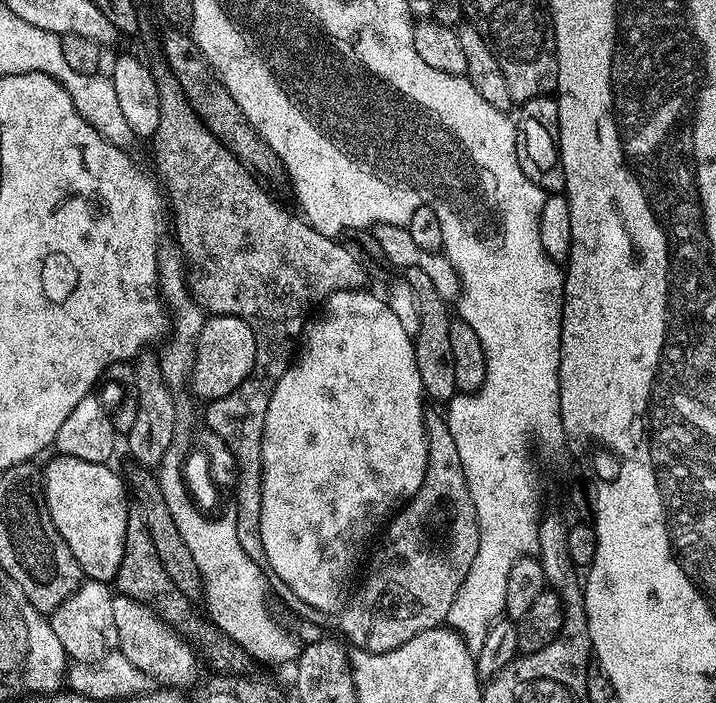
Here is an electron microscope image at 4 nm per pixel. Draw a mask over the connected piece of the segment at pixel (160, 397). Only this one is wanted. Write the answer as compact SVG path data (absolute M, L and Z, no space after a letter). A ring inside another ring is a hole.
M152 350L141 351L134 360L134 382L138 386L138 414L134 417L134 426L126 433L128 452L136 459L133 461L140 466L159 465L167 457L164 455L171 450L172 439L176 436L176 400L172 397L171 386L168 385L169 377L166 375L166 368L160 365L161 357L156 357L150 351Z

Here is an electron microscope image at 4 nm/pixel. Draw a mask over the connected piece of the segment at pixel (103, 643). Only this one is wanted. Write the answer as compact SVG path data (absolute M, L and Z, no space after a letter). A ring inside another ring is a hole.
M85 579L77 592L70 594L62 606L50 613L52 629L58 634L58 642L62 642L65 657L76 662L91 662L100 660L117 647L118 626L114 626L113 595L113 589L105 581Z

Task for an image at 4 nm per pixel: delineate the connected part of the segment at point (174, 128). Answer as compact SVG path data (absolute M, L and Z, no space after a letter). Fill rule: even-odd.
M158 58L154 62L151 61L150 67L156 79L156 85L158 86L158 102L160 103L158 130L150 138L152 152L156 155L157 173L155 172L155 175L158 177L158 180L158 175L160 175L161 181L159 180L159 183L162 185L163 195L166 197L167 207L168 204L172 207L172 224L176 227L174 240L175 243L179 244L180 253L184 256L189 293L192 299L204 309L205 313L214 316L241 316L250 326L250 330L254 330L256 366L253 368L252 373L236 387L239 392L248 392L248 396L233 396L232 393L226 394L220 400L209 403L208 407L210 407L212 412L216 412L216 416L264 416L268 409L272 388L278 382L278 378L282 378L282 374L287 370L290 361L293 359L294 353L298 348L298 341L303 333L310 313L317 306L323 305L324 301L336 292L355 292L363 289L365 287L364 268L360 265L359 258L346 245L339 244L341 242L339 239L327 236L326 234L318 234L318 230L314 230L308 224L307 220L301 218L299 215L296 215L297 217L291 216L278 201L272 200L271 194L263 188L265 185L253 175L250 169L239 158L234 154L230 154L230 150L226 150L226 146L222 146L222 142L218 142L216 135L213 132L209 132L207 126L198 118L198 114L190 106L190 102L178 82L178 78L172 73L171 67L166 59Z

